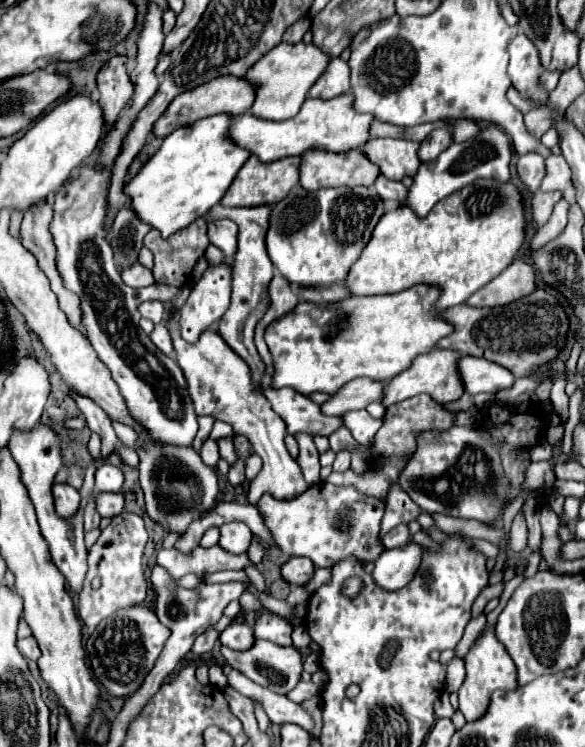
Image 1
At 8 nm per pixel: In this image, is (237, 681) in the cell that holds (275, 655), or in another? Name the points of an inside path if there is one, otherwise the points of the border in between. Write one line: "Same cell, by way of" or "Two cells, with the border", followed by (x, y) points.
Two cells, with the border (229, 664), (233, 668), (235, 668), (235, 670), (239, 670), (241, 674), (247, 676), (249, 680), (253, 680), (253, 682), (263, 685), (264, 687)

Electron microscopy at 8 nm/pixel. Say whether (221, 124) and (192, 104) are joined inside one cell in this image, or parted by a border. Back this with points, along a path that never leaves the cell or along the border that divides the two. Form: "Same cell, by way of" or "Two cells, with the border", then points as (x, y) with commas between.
Two cells, with the border (163, 139), (172, 134), (176, 129), (183, 128), (183, 126), (203, 118), (208, 118), (209, 116), (229, 113), (234, 114), (236, 117)

